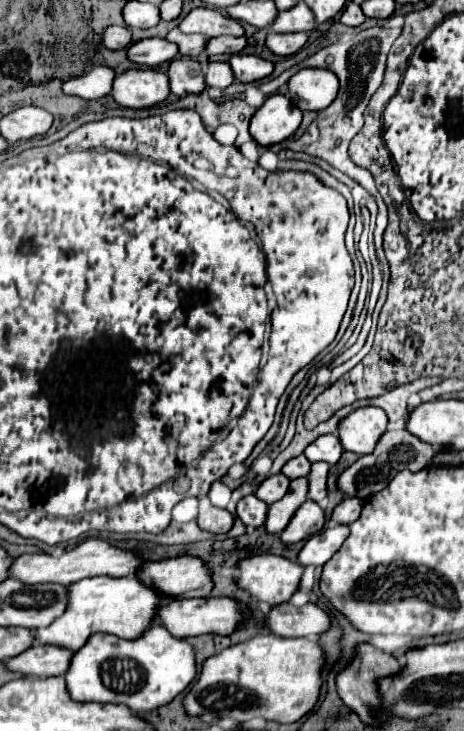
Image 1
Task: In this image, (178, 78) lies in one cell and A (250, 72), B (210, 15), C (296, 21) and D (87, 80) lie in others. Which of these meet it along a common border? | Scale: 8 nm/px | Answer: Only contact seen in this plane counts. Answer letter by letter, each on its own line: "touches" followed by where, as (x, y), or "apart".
A: apart
B: apart
C: apart
D: apart

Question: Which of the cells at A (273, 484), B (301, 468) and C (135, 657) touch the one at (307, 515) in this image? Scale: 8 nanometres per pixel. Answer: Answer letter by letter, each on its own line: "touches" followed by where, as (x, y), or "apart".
A: apart
B: apart
C: apart

